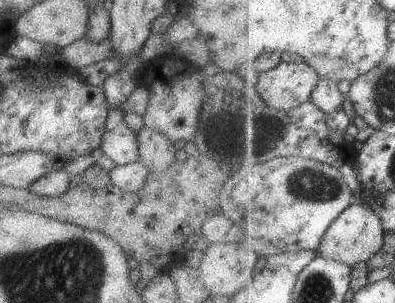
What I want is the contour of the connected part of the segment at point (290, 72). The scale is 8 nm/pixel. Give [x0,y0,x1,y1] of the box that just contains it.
[256,62,322,111]

